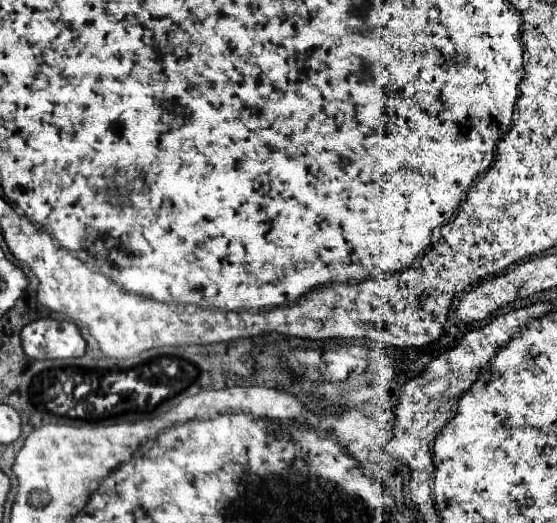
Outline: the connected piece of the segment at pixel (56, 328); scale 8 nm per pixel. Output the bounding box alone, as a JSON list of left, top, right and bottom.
[21,319,87,359]

